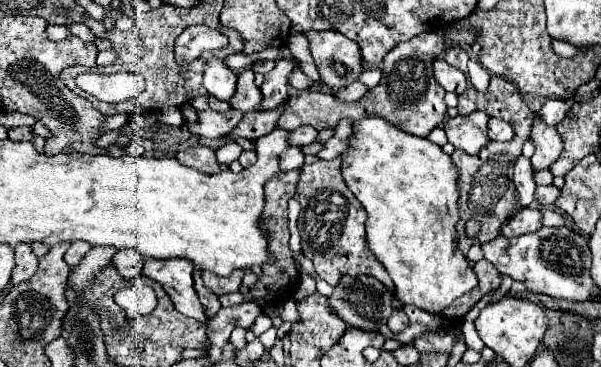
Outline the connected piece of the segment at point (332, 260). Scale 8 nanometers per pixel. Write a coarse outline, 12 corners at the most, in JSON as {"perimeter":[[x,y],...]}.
{"perimeter":[[340,156],[302,166],[302,252],[330,286],[372,274],[364,206]]}

